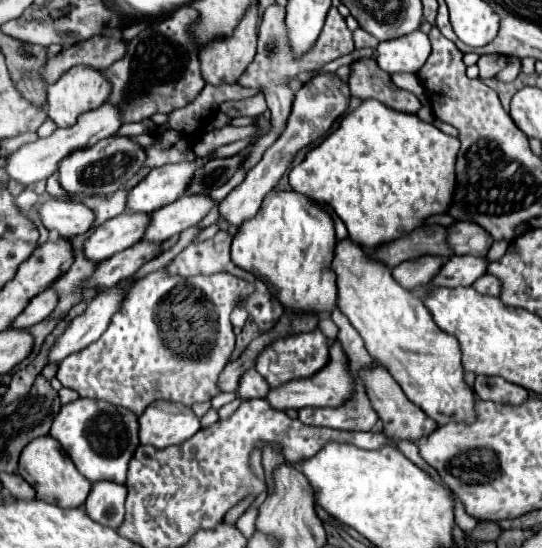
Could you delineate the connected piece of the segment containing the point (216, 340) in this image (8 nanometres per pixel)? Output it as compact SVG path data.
M158 270L158 272L152 272L144 278L140 278L128 292L128 296L124 298L122 302L122 308L118 314L114 314L108 330L90 346L86 346L84 350L76 352L76 354L70 354L66 356L62 362L60 362L60 368L58 368L58 374L56 378L62 382L62 386L66 388L72 388L76 390L82 398L96 398L96 400L106 400L110 404L118 404L118 406L124 406L128 410L132 410L136 416L140 416L144 412L144 408L148 404L152 404L154 400L170 400L170 402L180 402L184 406L192 406L196 402L208 402L212 400L216 394L220 394L218 390L218 374L222 372L222 368L228 364L230 360L230 354L234 350L234 332L232 332L232 324L230 324L230 312L234 310L236 302L244 296L248 296L252 292L252 286L246 282L246 280L240 280L236 276L230 276L230 274L212 274L212 276L194 276L194 278L180 278L180 276L166 276L164 270Z

